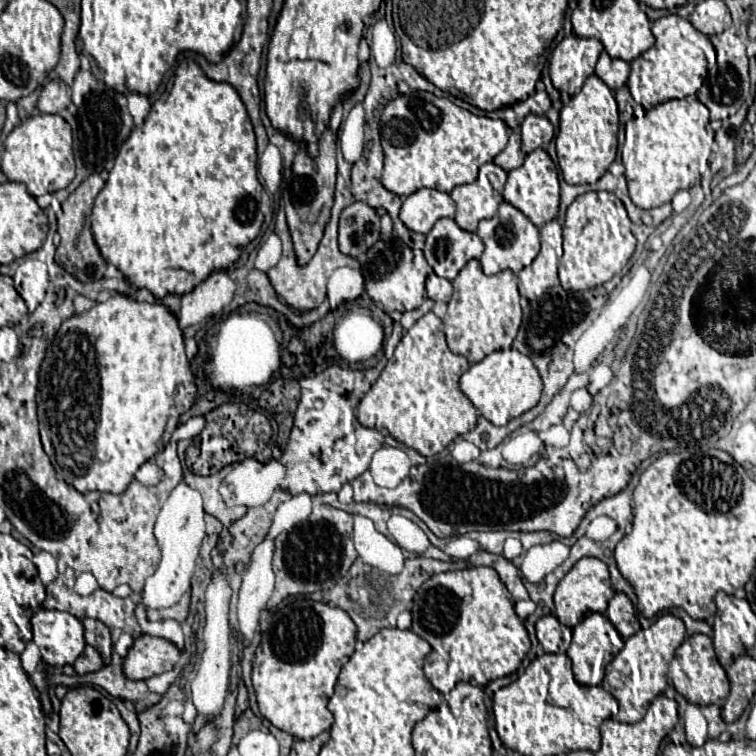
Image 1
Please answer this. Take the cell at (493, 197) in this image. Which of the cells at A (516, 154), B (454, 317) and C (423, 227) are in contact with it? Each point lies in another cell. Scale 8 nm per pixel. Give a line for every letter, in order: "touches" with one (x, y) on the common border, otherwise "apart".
A: touches (499, 166)
B: apart
C: touches (455, 204)

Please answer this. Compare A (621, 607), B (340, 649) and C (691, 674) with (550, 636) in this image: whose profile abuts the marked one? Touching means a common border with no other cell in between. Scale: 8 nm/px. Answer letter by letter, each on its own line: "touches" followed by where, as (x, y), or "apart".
A: apart
B: apart
C: apart

